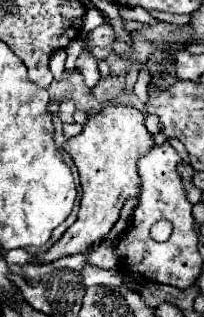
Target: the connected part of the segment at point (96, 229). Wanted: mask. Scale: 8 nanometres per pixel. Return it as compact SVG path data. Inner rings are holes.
M110 106L96 116L90 116L82 132L70 140L66 140L64 150L72 156L82 184L82 200L78 220L64 232L64 236L40 256L40 264L48 264L52 260L86 252L88 248L100 244L104 236L112 230L120 216L120 208L126 198L136 196L140 188L138 176L138 160L148 154L152 148L152 134L144 126L144 114L130 106ZM120 108L134 114L134 118L120 118Z

